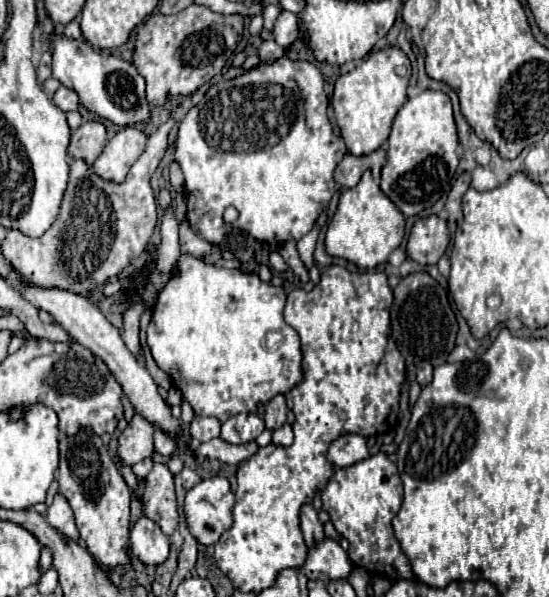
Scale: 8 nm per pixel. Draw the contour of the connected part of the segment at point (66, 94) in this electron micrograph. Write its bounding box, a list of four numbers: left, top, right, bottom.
[52,85,78,113]

